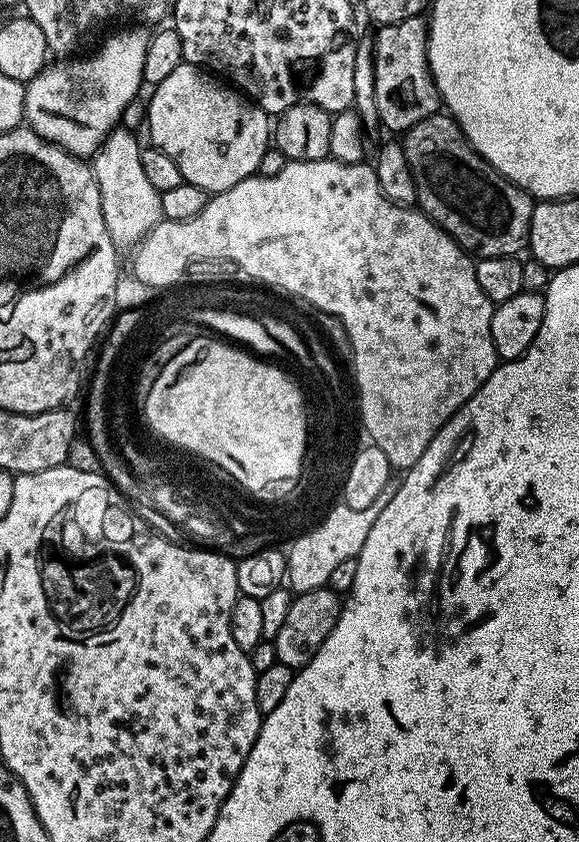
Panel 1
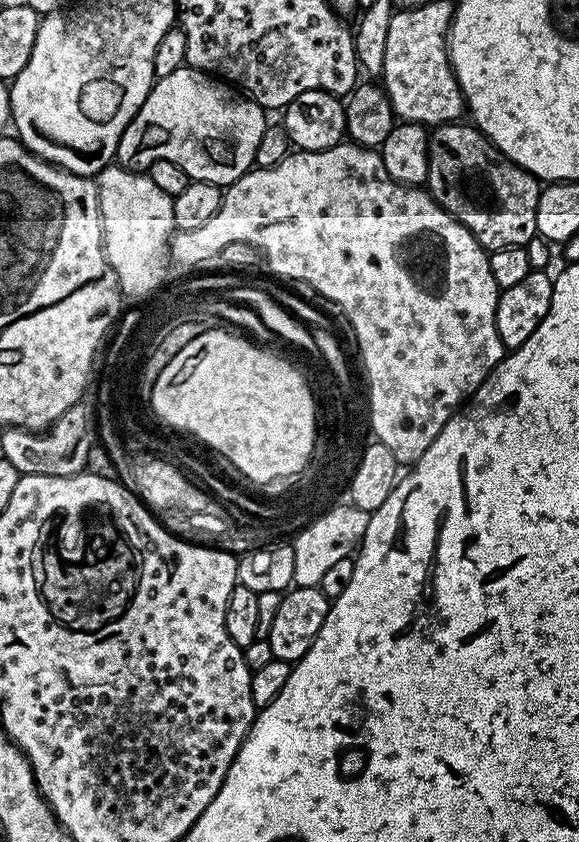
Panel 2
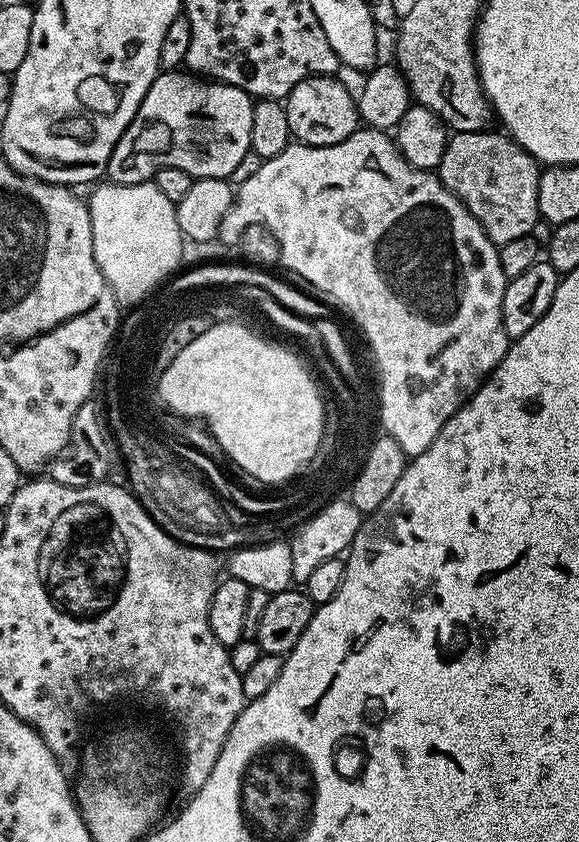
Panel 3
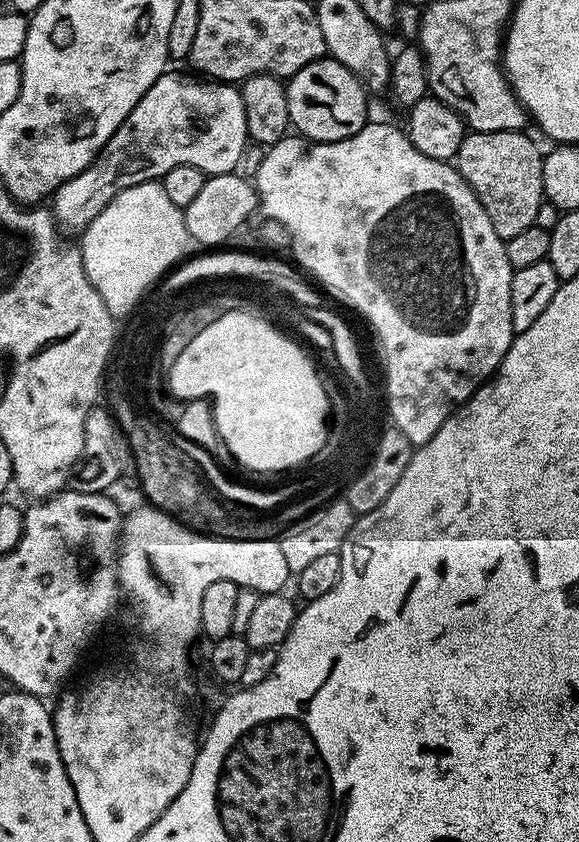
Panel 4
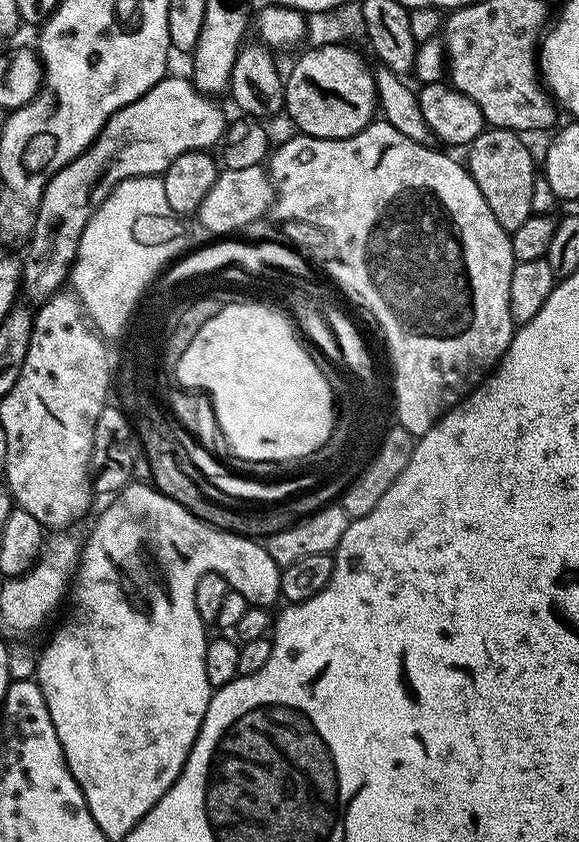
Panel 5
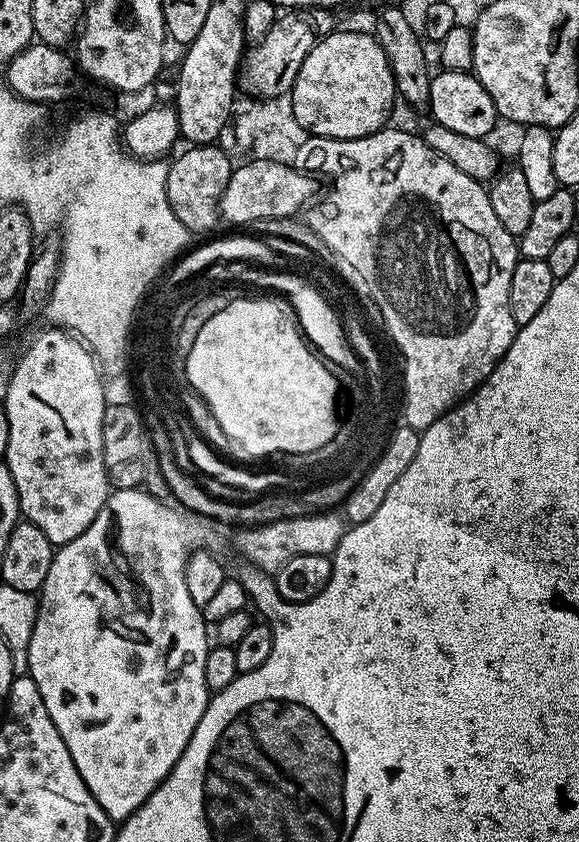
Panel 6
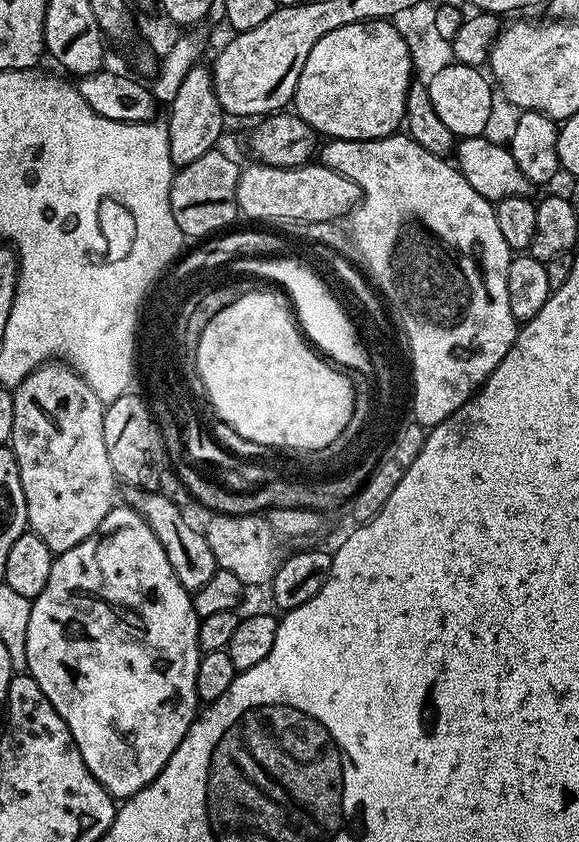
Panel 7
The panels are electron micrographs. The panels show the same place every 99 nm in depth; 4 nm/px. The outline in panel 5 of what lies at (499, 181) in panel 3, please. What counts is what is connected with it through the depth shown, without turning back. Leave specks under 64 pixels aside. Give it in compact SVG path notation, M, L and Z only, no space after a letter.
M488 126L466 148L468 173L474 182L478 182L478 190L482 190L482 198L486 198L490 210L494 210L494 218L498 218L500 225L509 234L518 230L518 226L522 226L522 222L533 215L531 196L538 177L538 164L532 161L532 152L524 145L524 140L521 133Z

